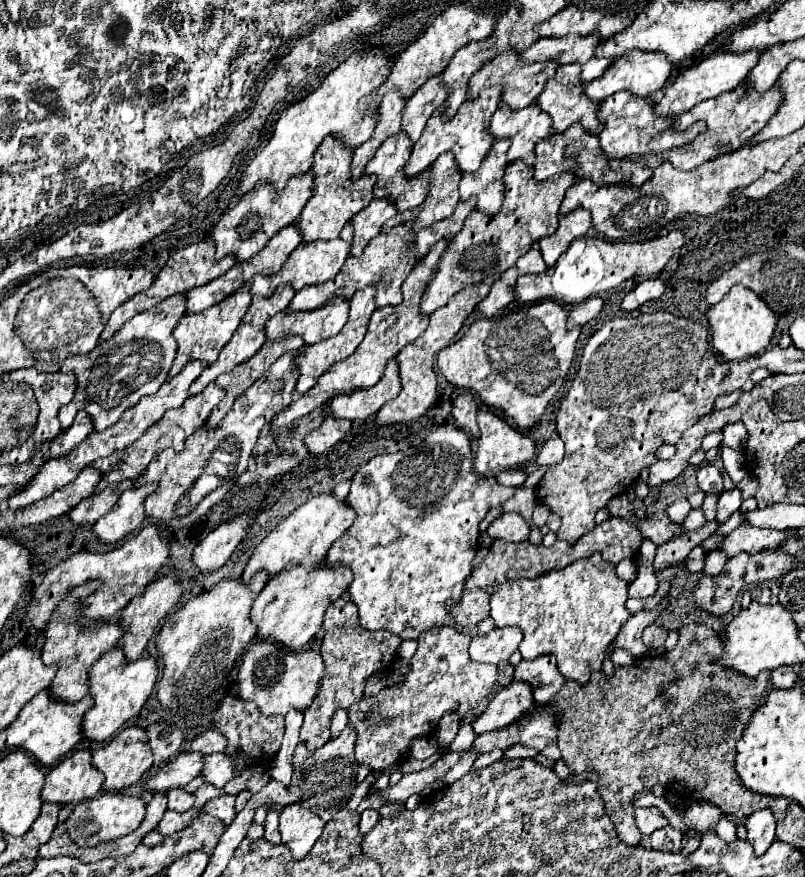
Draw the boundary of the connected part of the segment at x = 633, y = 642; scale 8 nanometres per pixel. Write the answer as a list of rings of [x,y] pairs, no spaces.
[[[664,597],[654,609],[638,611],[636,615],[632,615],[632,617],[626,621],[626,625],[622,627],[622,631],[618,633],[618,637],[616,637],[616,647],[614,647],[614,649],[618,649],[618,647],[628,649],[634,657],[646,655],[646,653],[648,653],[648,647],[646,647],[644,641],[642,641],[642,631],[644,631],[644,627],[652,625],[668,605],[670,605],[670,597]]]

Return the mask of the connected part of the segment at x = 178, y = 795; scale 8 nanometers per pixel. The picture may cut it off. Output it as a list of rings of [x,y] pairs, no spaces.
[[[182,789],[168,791],[168,793],[166,793],[166,797],[168,797],[168,809],[172,809],[172,811],[178,811],[178,813],[182,813],[182,811],[188,811],[188,809],[194,805],[194,795],[190,795],[190,793],[184,793]]]

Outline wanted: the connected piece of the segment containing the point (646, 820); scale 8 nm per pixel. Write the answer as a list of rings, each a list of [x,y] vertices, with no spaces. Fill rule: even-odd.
[[[648,807],[648,809],[636,809],[634,811],[634,819],[636,819],[636,825],[640,829],[640,833],[644,837],[652,835],[654,831],[662,829],[668,825],[668,819],[662,815],[662,811],[658,807]]]

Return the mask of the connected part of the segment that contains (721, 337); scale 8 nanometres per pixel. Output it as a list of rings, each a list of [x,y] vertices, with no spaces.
[[[734,285],[720,303],[708,309],[706,315],[712,329],[712,345],[726,361],[740,361],[766,351],[778,323],[778,313],[772,311],[760,295],[742,285]]]

